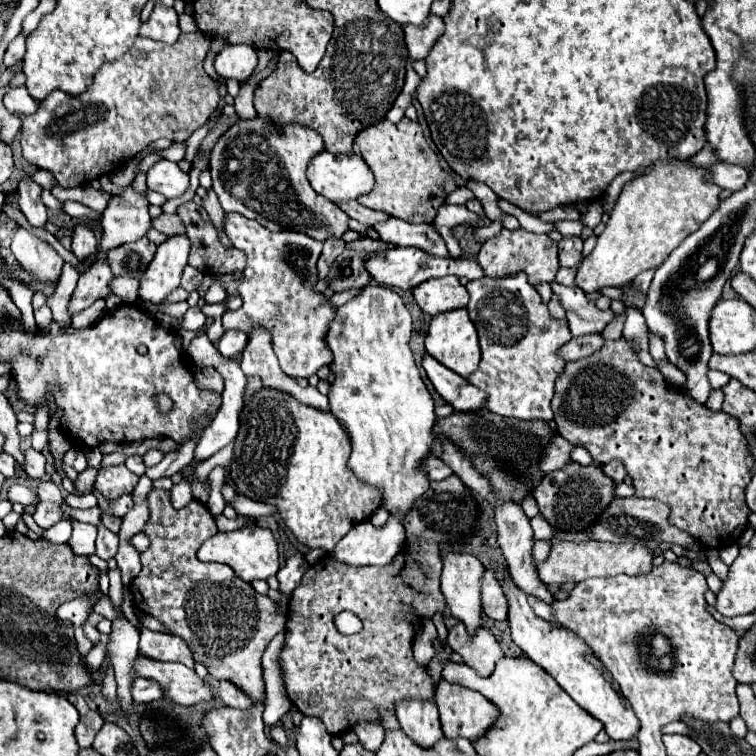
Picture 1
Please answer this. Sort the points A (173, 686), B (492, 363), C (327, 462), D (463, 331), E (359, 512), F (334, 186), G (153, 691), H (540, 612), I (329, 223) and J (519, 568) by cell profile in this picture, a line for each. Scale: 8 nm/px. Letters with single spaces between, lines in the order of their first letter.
A
B
C E
D
F
G
H
I
J

